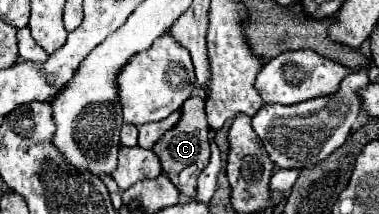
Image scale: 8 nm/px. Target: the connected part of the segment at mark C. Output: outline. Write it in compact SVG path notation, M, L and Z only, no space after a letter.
M191 96L185 100L181 108L181 120L171 132L167 132L155 146L153 152L157 154L163 172L169 176L169 180L175 184L175 188L189 196L195 198L195 188L197 188L197 176L209 162L209 126L207 126L207 116L205 116L205 106L203 98Z

